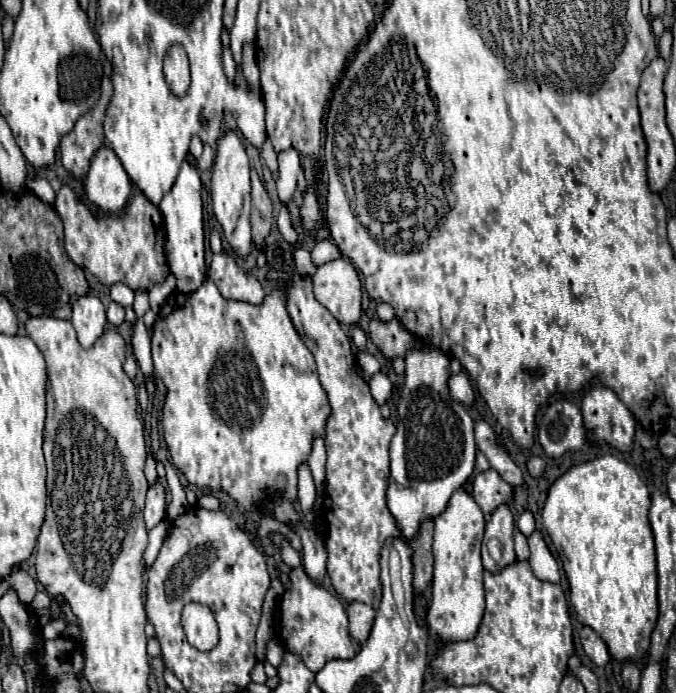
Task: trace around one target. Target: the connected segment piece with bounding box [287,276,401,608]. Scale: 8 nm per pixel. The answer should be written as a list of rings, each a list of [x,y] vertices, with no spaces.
[[[295,276],[291,286],[287,288],[287,310],[289,316],[305,342],[305,346],[313,352],[317,362],[317,372],[323,390],[327,392],[331,404],[331,416],[325,426],[325,446],[327,446],[327,478],[325,478],[325,516],[329,522],[329,534],[325,540],[327,550],[327,572],[337,594],[347,602],[365,602],[373,608],[381,602],[381,548],[387,538],[399,538],[401,530],[387,508],[387,484],[389,484],[389,444],[395,434],[395,426],[391,420],[385,420],[379,412],[379,404],[373,400],[369,392],[369,384],[359,376],[355,356],[351,350],[351,342],[347,334],[341,330],[335,316],[315,300],[311,280],[303,276]]]

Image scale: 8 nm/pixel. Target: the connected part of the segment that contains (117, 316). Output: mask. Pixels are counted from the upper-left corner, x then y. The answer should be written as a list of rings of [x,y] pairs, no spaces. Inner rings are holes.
[[[111,302],[109,308],[107,308],[107,320],[109,320],[109,324],[119,326],[125,320],[125,308],[117,302]]]

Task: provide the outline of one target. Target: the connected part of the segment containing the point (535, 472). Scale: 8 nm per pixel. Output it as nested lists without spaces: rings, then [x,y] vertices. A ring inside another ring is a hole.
[[[531,456],[529,460],[527,460],[527,470],[529,470],[529,474],[533,476],[533,478],[539,478],[541,474],[543,474],[543,468],[545,468],[546,463],[543,462],[543,458],[539,458],[539,456]]]

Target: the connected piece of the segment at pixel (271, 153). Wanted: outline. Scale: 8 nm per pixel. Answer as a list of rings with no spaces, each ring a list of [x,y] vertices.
[[[267,140],[265,144],[263,144],[263,150],[261,150],[261,158],[267,162],[267,166],[269,166],[269,170],[271,170],[271,174],[273,174],[273,178],[277,180],[277,152],[273,150],[273,146],[271,146],[271,142]]]

